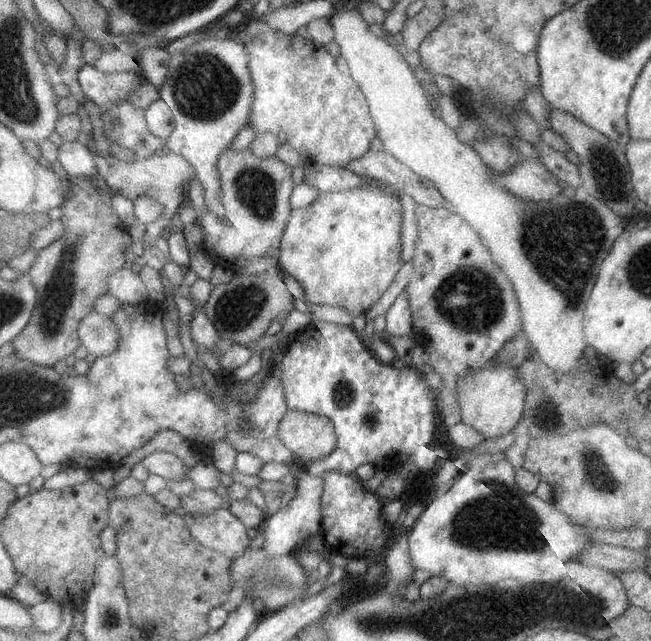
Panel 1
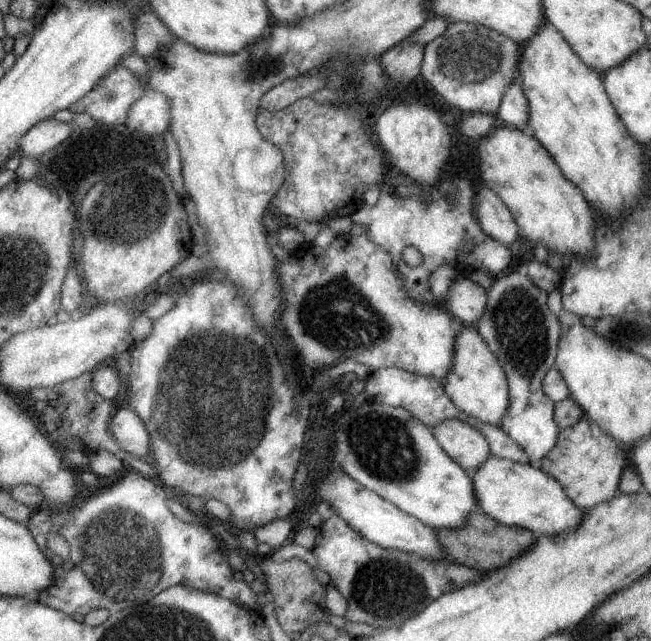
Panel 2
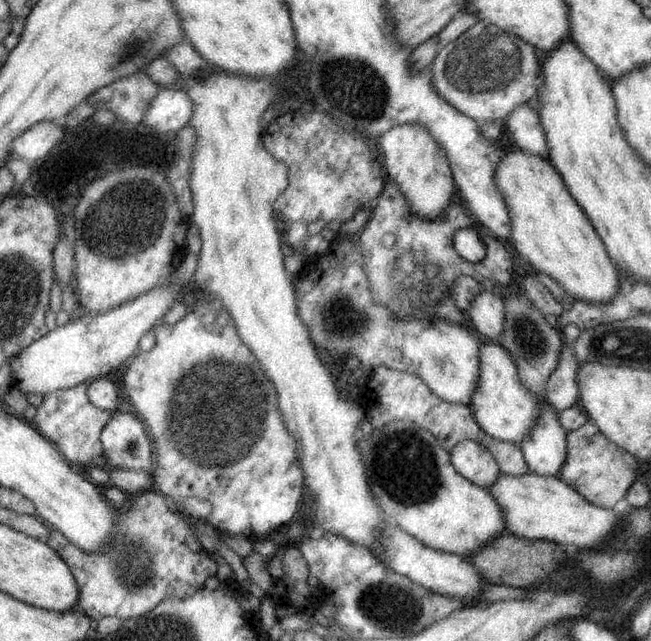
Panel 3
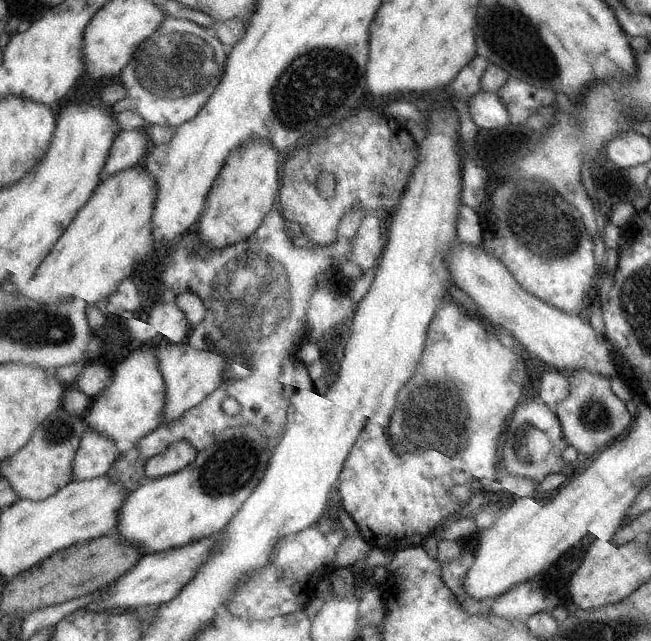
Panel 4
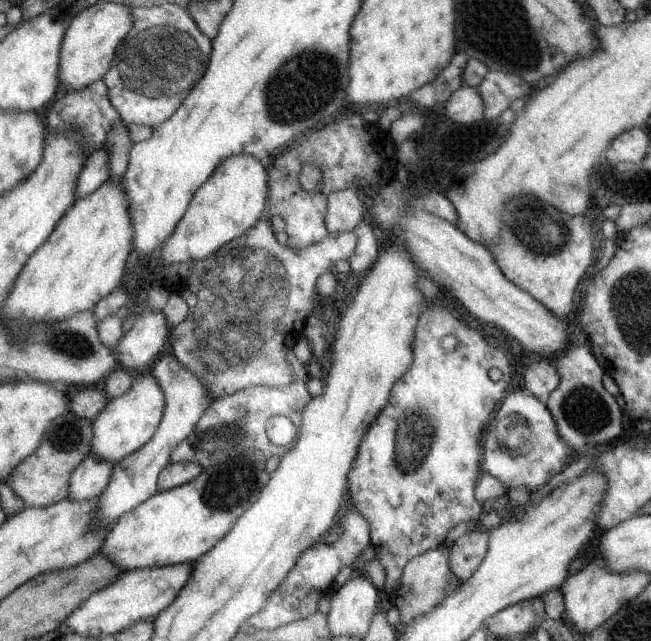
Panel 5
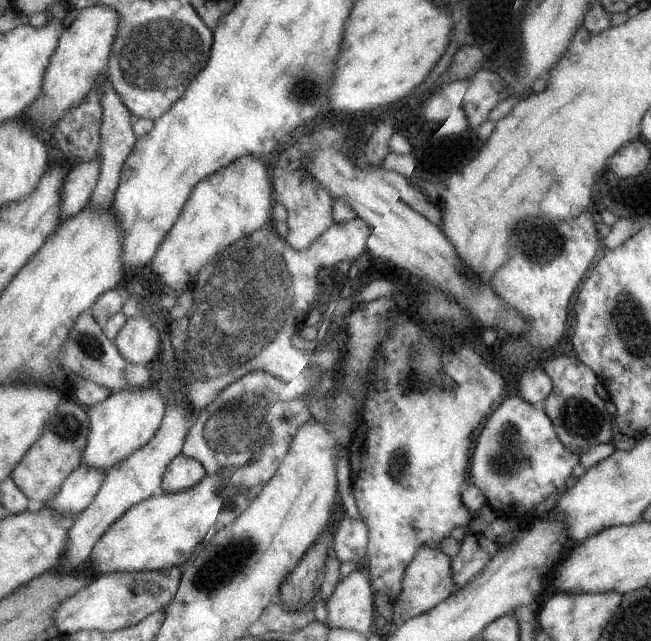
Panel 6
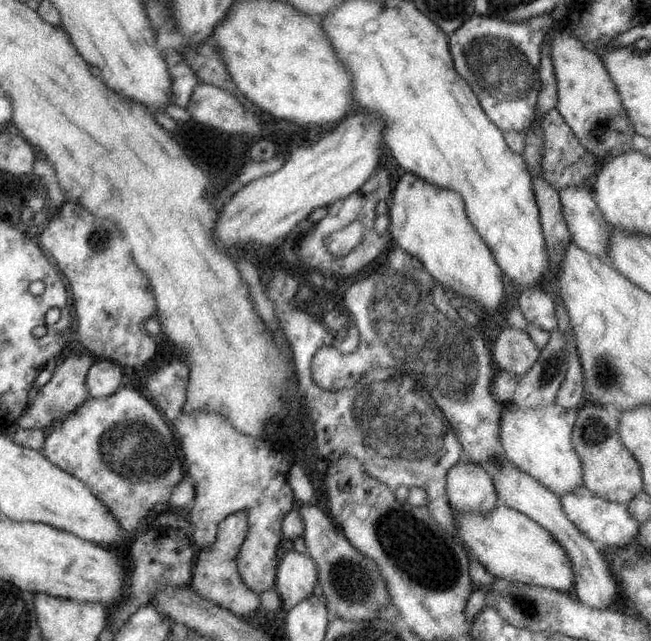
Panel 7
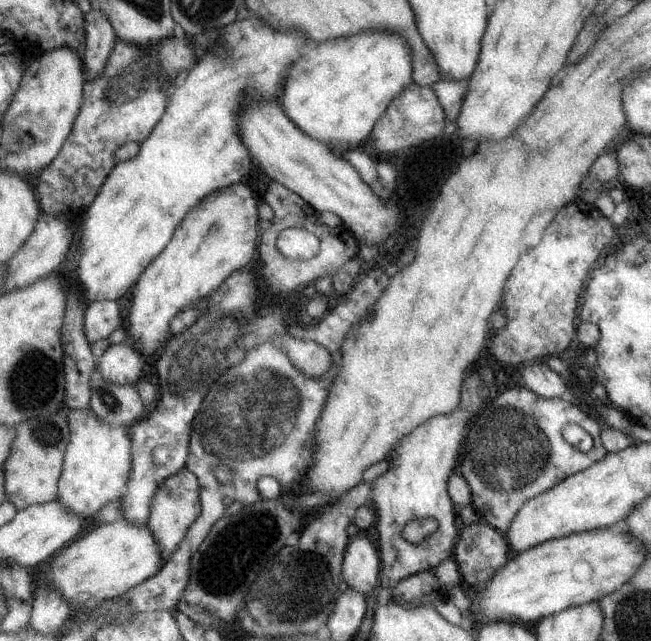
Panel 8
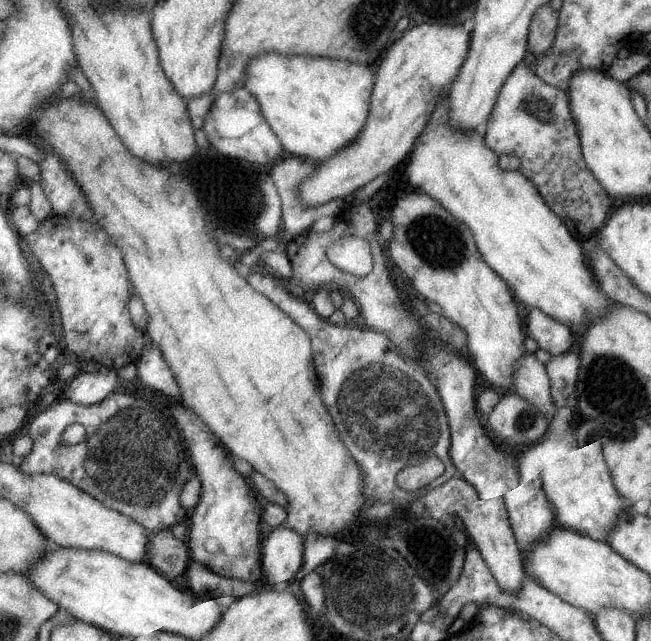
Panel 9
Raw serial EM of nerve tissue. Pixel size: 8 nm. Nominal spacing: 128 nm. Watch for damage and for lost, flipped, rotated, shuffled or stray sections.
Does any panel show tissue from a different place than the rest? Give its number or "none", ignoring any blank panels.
1

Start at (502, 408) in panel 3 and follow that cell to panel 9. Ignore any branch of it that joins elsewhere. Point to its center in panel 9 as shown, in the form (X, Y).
(574, 478)

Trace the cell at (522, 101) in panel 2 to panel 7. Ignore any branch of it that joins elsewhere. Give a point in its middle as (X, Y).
(588, 230)

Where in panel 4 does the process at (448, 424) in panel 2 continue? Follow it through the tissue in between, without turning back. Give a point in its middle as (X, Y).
(180, 454)

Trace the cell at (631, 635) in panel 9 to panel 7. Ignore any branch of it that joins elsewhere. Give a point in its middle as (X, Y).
(594, 585)

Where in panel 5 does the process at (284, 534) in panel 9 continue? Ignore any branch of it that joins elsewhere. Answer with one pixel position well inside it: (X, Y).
(353, 606)

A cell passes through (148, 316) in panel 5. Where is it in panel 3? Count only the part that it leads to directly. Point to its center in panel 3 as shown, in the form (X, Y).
(486, 314)

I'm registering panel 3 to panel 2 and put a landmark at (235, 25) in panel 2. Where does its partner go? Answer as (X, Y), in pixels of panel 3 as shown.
(252, 31)

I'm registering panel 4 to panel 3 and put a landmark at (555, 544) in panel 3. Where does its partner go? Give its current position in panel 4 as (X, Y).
(87, 537)

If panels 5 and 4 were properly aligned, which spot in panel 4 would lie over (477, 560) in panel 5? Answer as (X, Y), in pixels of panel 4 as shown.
(467, 555)

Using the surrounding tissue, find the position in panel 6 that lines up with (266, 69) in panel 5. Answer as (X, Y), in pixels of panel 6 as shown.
(271, 60)

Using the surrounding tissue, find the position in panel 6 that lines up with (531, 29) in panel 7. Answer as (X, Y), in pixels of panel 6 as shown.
(121, 17)

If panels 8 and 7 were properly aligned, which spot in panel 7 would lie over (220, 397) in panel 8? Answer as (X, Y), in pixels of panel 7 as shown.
(422, 395)

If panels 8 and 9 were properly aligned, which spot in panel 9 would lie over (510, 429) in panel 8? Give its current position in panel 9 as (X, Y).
(130, 434)

